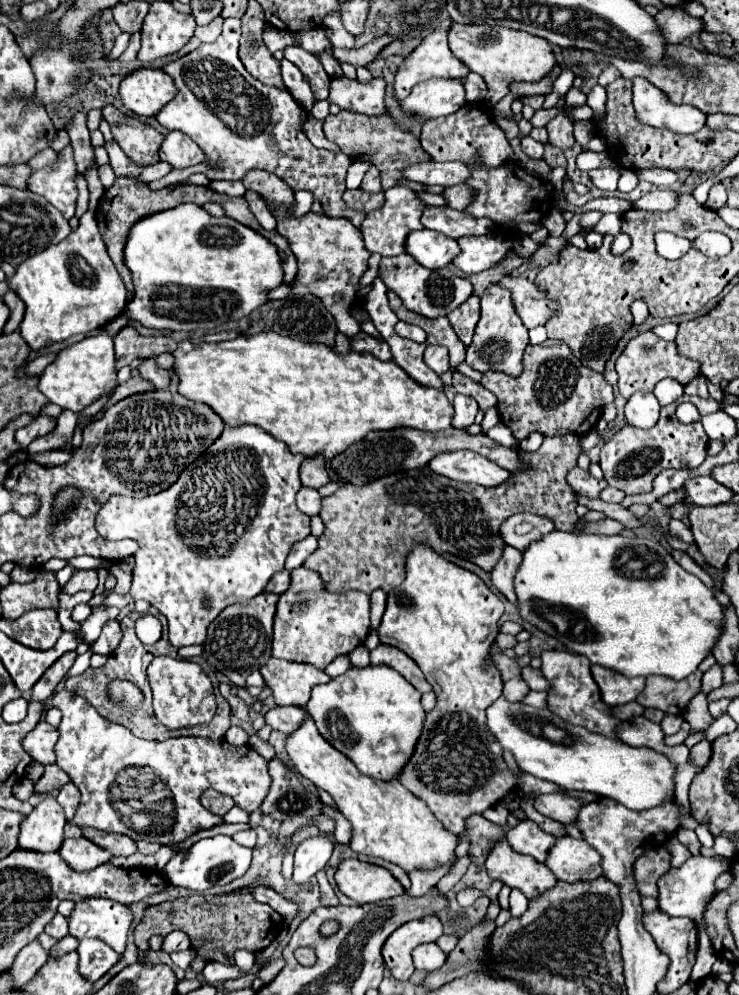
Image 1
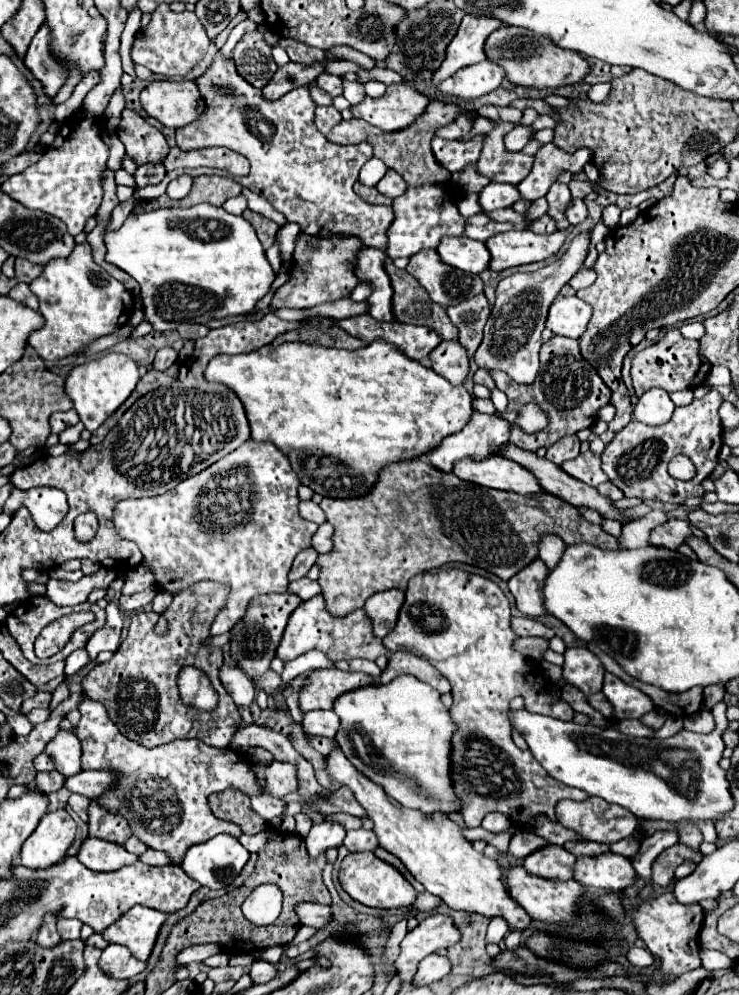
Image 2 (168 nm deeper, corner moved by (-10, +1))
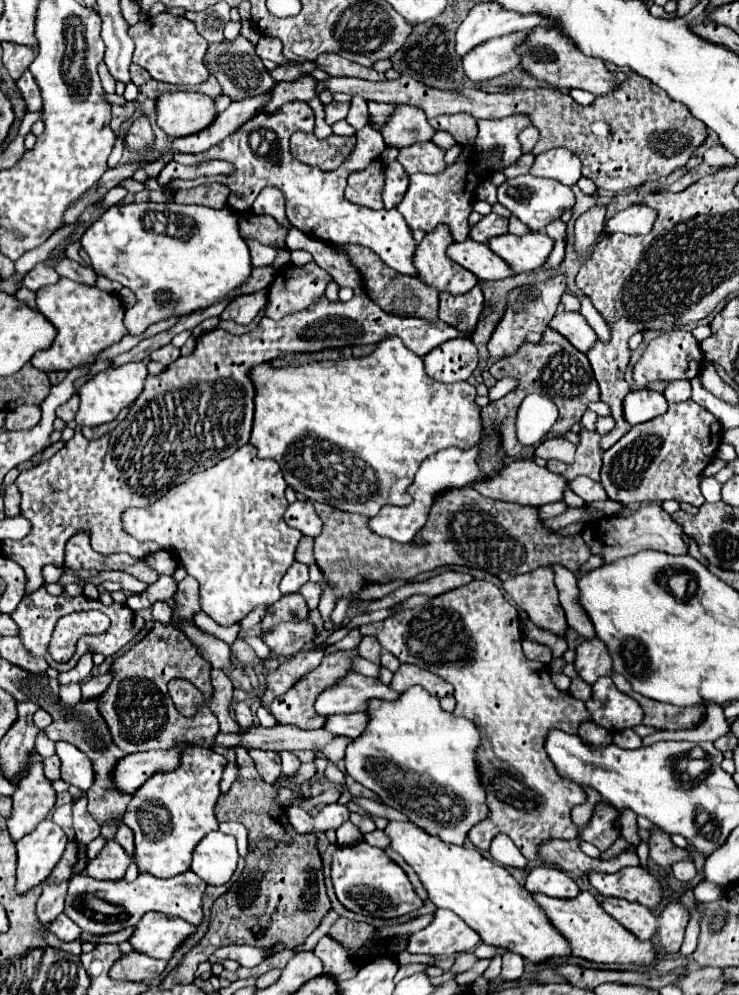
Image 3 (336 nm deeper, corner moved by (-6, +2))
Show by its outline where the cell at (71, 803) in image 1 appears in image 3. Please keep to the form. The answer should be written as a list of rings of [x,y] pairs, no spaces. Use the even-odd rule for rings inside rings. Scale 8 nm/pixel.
[[[78,798],[72,804],[72,814],[74,814],[74,830],[76,830],[76,840],[82,844],[88,844],[100,834],[100,826],[94,822],[94,818],[86,810],[86,798]]]

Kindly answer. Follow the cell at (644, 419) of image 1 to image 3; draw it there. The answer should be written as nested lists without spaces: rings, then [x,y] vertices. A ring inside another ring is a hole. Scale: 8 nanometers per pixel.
[[[632,390],[624,398],[624,418],[634,426],[640,422],[648,422],[668,410],[668,402],[662,394],[652,390]]]

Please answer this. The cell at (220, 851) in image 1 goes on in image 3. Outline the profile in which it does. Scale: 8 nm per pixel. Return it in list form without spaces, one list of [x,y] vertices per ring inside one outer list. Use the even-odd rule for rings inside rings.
[[[220,830],[210,832],[194,848],[192,872],[198,874],[206,884],[226,884],[238,866],[238,850],[234,836],[222,834]]]

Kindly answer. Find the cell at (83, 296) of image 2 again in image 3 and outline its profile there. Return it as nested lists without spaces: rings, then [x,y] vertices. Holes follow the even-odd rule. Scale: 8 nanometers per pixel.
[[[60,278],[52,286],[44,286],[36,292],[38,310],[52,322],[56,328],[56,338],[50,348],[38,350],[30,360],[38,370],[72,370],[78,364],[88,362],[106,346],[118,342],[124,334],[128,334],[122,324],[124,304],[118,294],[102,292],[96,286],[72,282],[70,278]]]

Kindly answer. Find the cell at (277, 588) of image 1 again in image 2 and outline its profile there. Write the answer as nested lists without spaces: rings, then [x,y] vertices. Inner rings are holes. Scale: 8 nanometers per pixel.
[[[304,577],[304,579],[298,579],[298,581],[292,581],[290,583],[290,587],[288,587],[288,591],[290,593],[296,593],[300,599],[312,599],[314,595],[320,595],[320,585],[316,583],[316,581],[312,581],[312,579],[308,579],[308,577]]]

